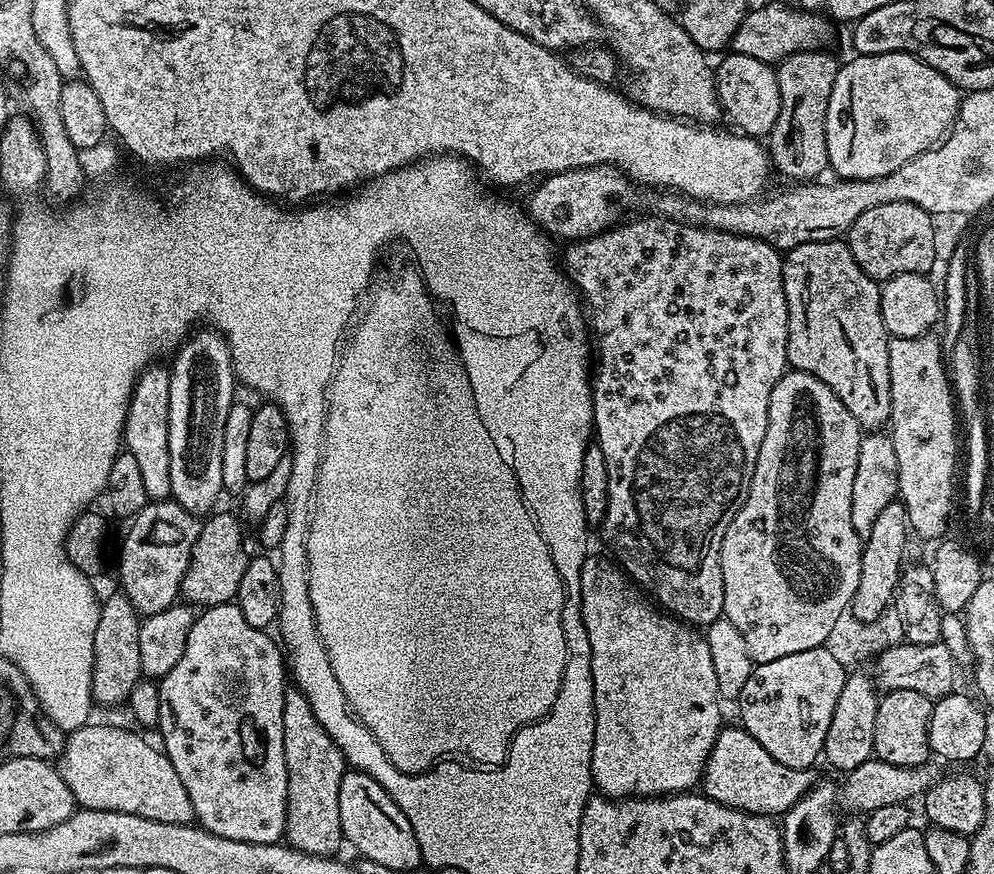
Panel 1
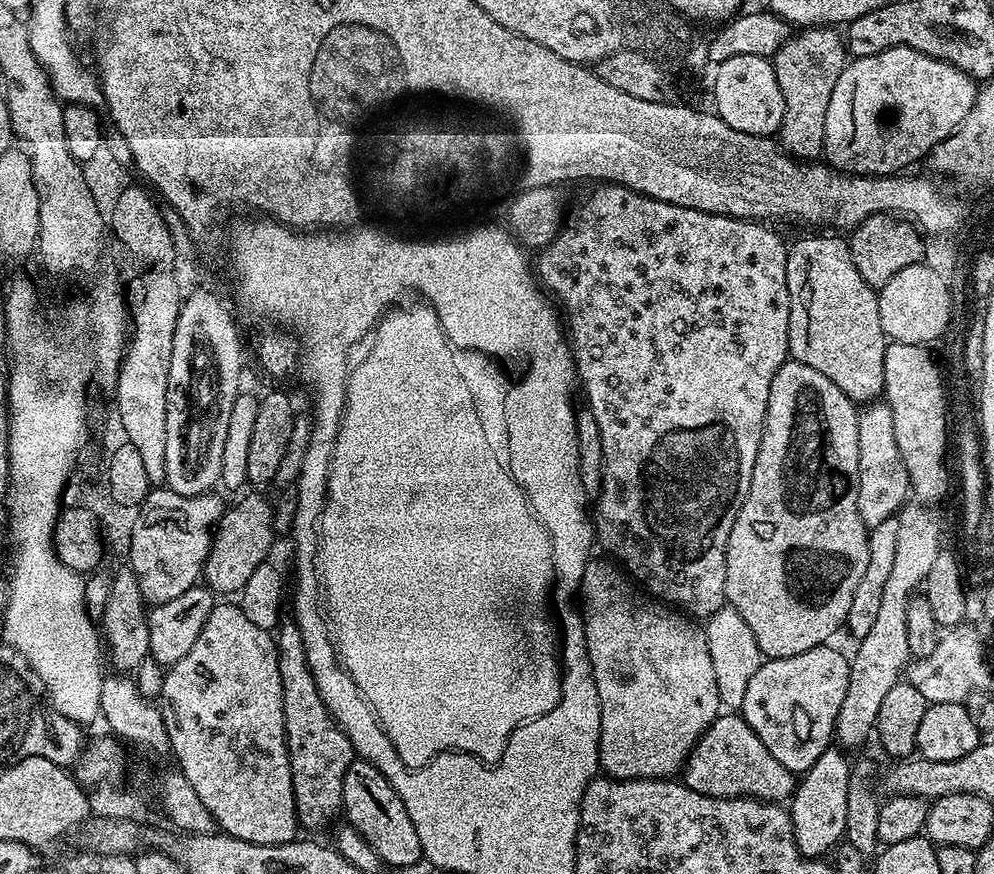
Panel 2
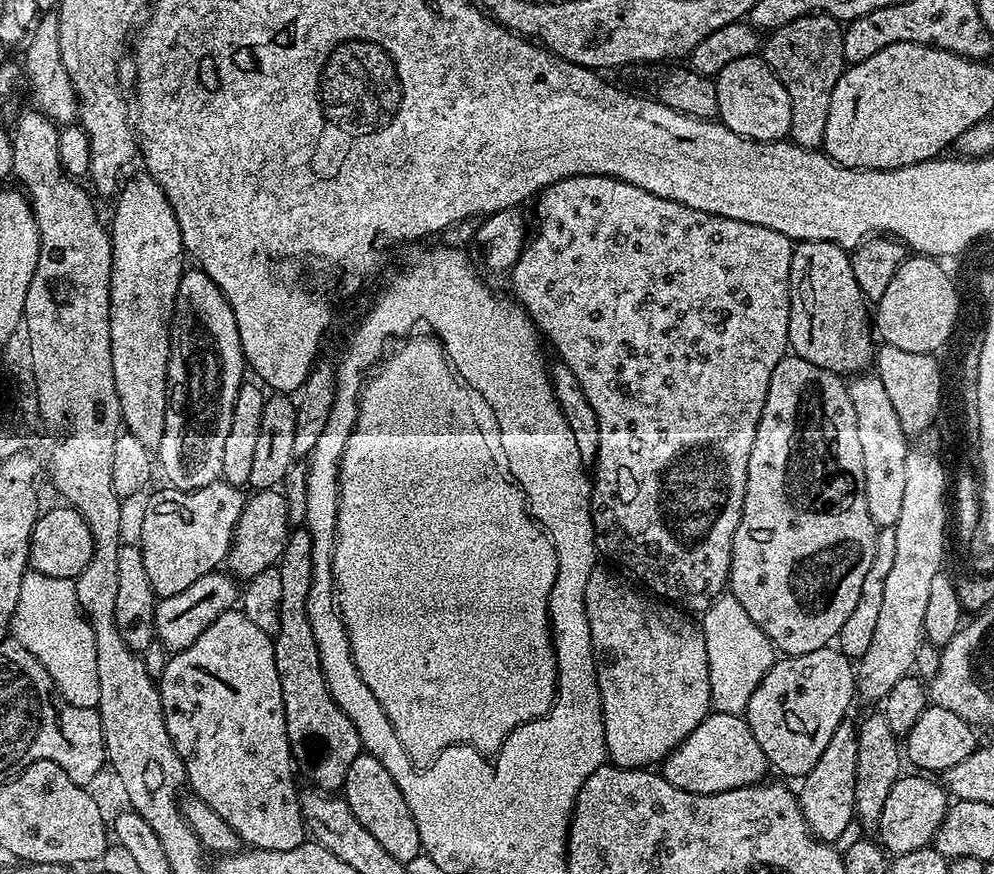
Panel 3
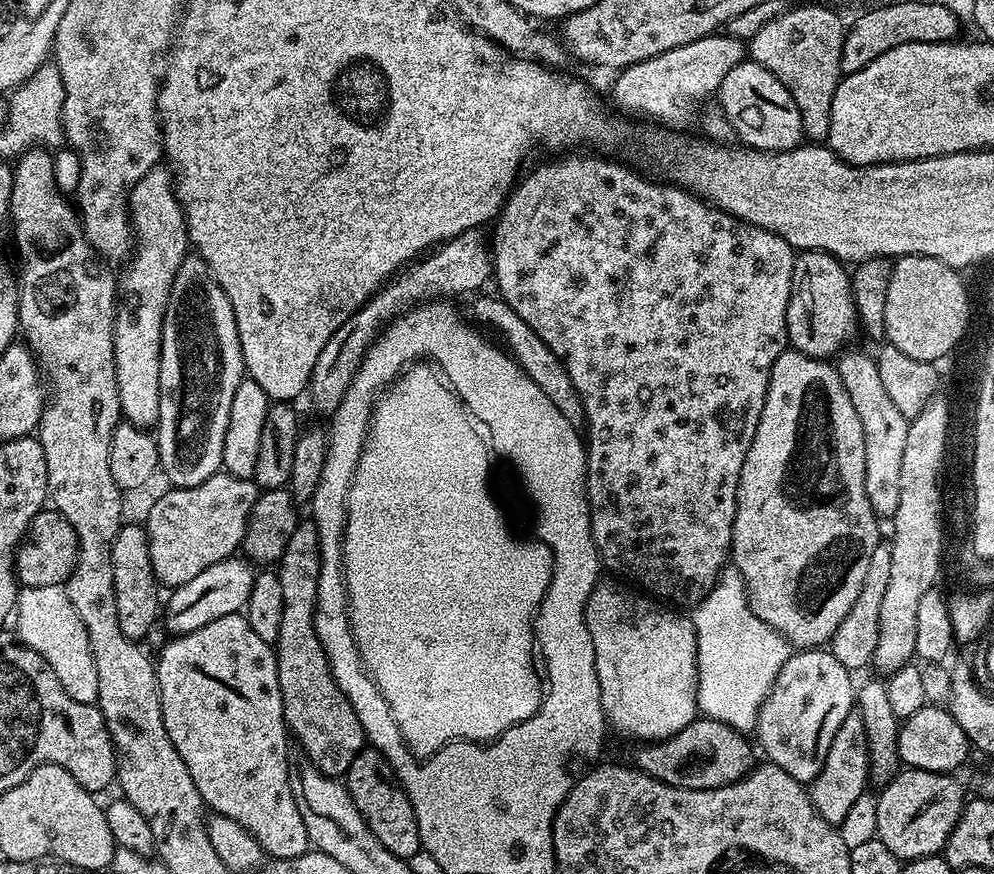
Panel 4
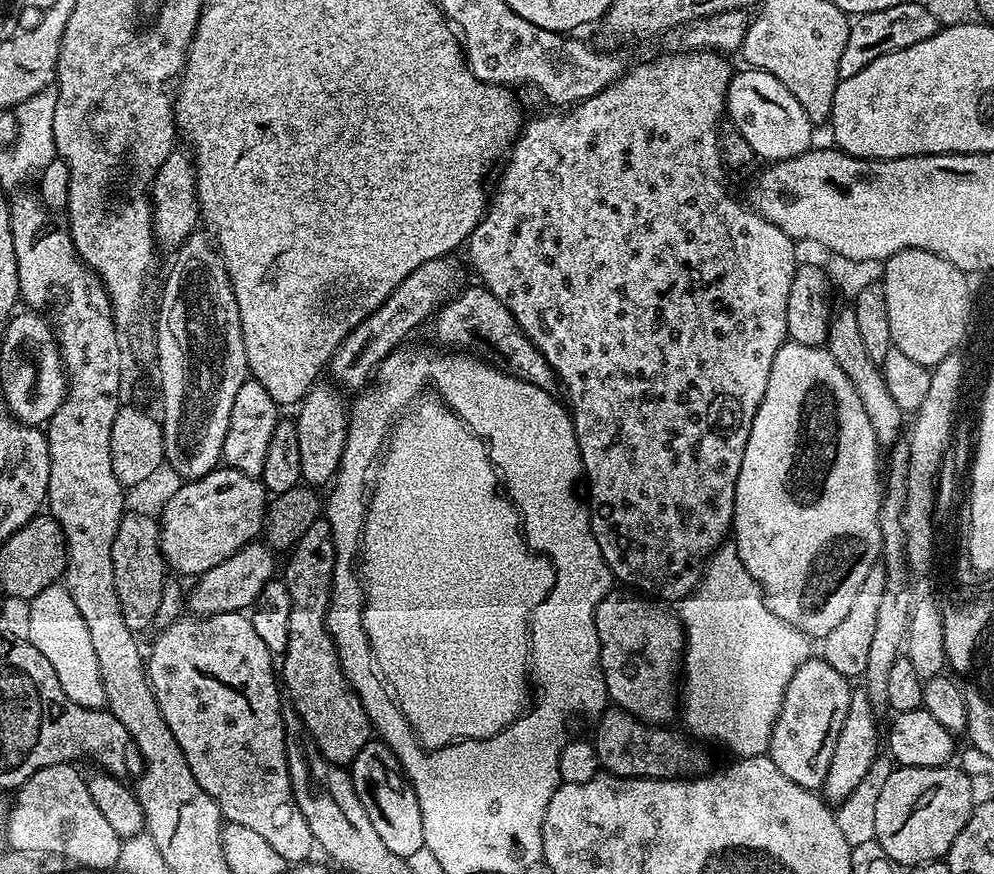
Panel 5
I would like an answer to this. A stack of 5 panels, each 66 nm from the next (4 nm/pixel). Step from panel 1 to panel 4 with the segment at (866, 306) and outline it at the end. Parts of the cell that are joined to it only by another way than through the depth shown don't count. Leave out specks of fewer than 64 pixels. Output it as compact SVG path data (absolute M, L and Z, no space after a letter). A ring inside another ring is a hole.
M805 251L796 256L796 265L792 271L792 297L786 310L786 326L789 345L795 351L817 358L835 357L851 345L848 343L855 338L856 332L858 336L858 317L856 303L852 297L850 272L835 256L828 252Z

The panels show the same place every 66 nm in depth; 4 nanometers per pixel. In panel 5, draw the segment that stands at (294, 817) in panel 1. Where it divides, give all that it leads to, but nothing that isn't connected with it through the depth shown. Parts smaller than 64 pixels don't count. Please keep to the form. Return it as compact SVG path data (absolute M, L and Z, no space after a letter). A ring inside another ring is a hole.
M321 518L310 522L306 534L298 538L298 542L292 545L287 556L288 565L285 568L283 565L282 579L286 590L290 590L290 642L286 642L286 650L282 653L282 660L284 660L282 686L286 691L287 699L288 696L292 699L289 700L291 707L295 708L296 713L302 718L304 731L311 736L320 753L331 764L348 766L354 758L358 758L358 750L362 750L362 746L366 746L368 741L373 739L374 729L370 718L366 718L366 710L358 694L352 689L342 670L336 647L326 626L326 610L330 602L334 570L334 542L328 521Z

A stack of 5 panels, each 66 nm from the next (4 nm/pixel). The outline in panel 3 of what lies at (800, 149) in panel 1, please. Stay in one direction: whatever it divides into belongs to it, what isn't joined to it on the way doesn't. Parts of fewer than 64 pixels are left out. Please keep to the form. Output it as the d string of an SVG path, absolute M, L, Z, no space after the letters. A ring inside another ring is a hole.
M823 14L803 16L786 26L771 29L769 36L772 37L769 40L767 37L762 44L762 59L770 66L778 82L786 86L786 94L790 94L791 143L803 148L819 149L826 134L830 98L846 67L841 21Z

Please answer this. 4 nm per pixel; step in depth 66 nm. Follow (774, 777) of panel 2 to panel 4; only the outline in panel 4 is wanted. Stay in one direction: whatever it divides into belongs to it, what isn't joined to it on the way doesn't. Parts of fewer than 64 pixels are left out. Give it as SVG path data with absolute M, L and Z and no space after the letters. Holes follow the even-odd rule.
M697 718L669 740L644 742L632 752L631 763L641 772L675 788L717 788L742 780L754 767L749 737L717 720Z

